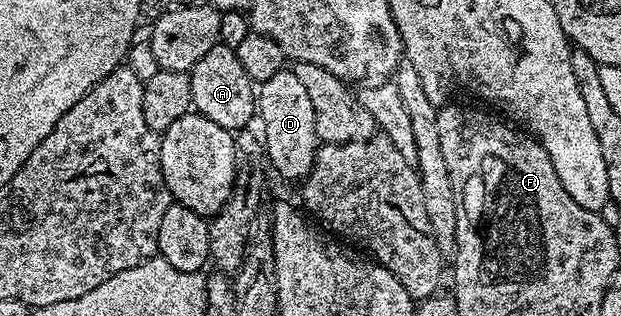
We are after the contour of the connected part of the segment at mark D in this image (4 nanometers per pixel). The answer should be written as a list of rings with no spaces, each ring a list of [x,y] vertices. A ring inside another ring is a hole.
[[[295,71],[278,72],[273,74],[273,78],[265,78],[265,82],[258,85],[257,120],[263,123],[261,136],[270,167],[272,164],[276,174],[287,180],[300,181],[315,161],[315,153],[321,141],[315,129],[313,101],[305,86],[297,79]]]

